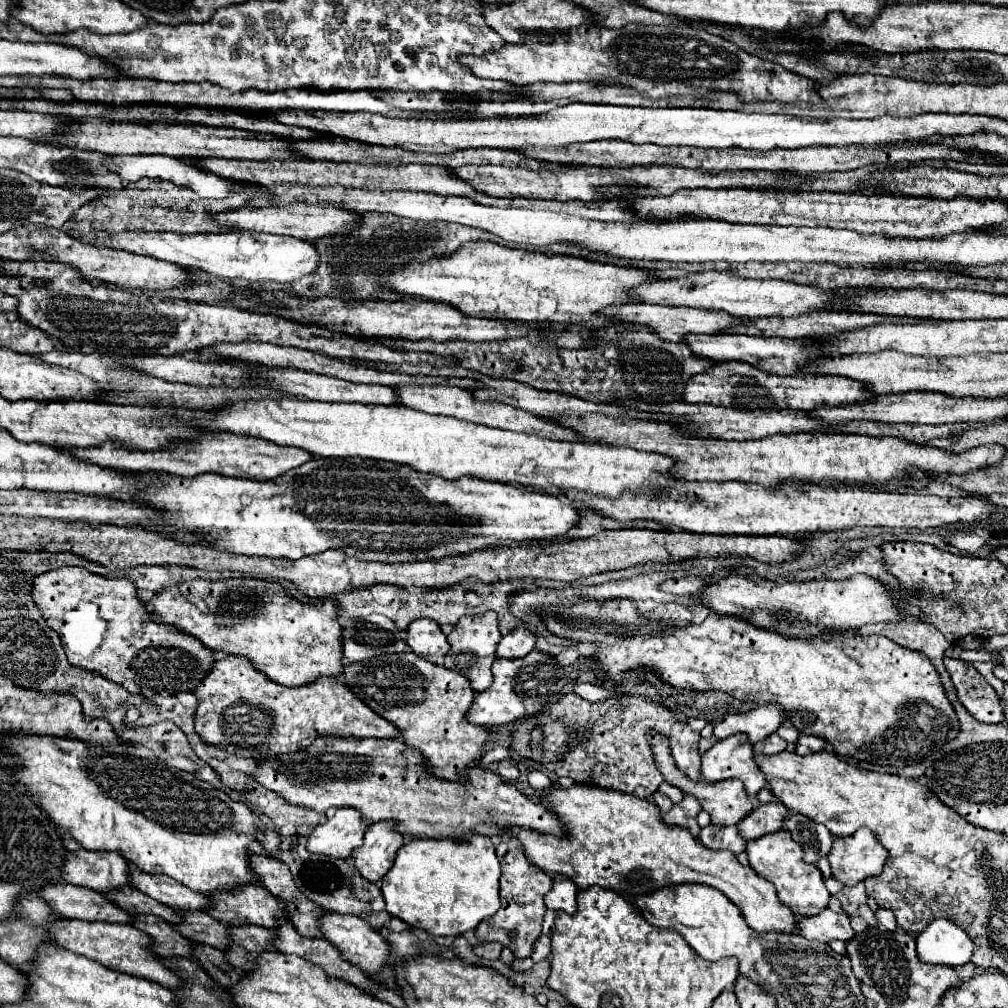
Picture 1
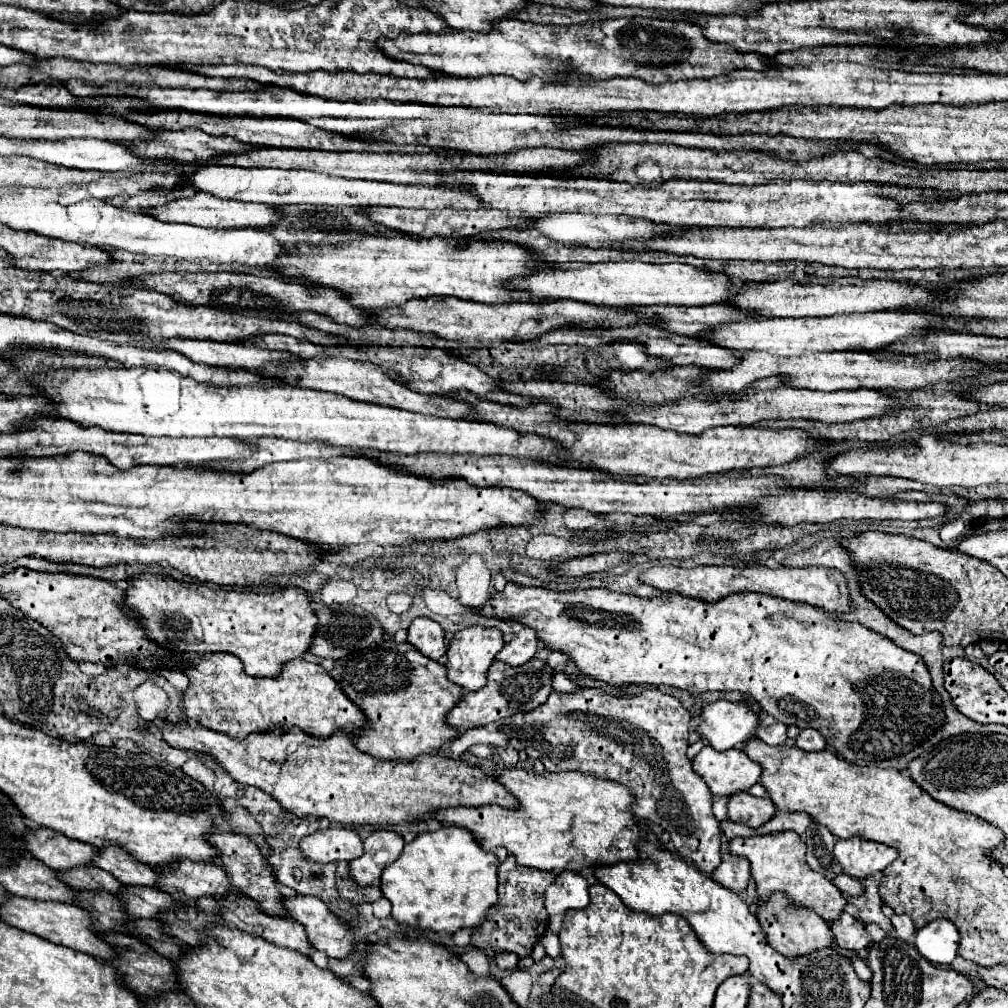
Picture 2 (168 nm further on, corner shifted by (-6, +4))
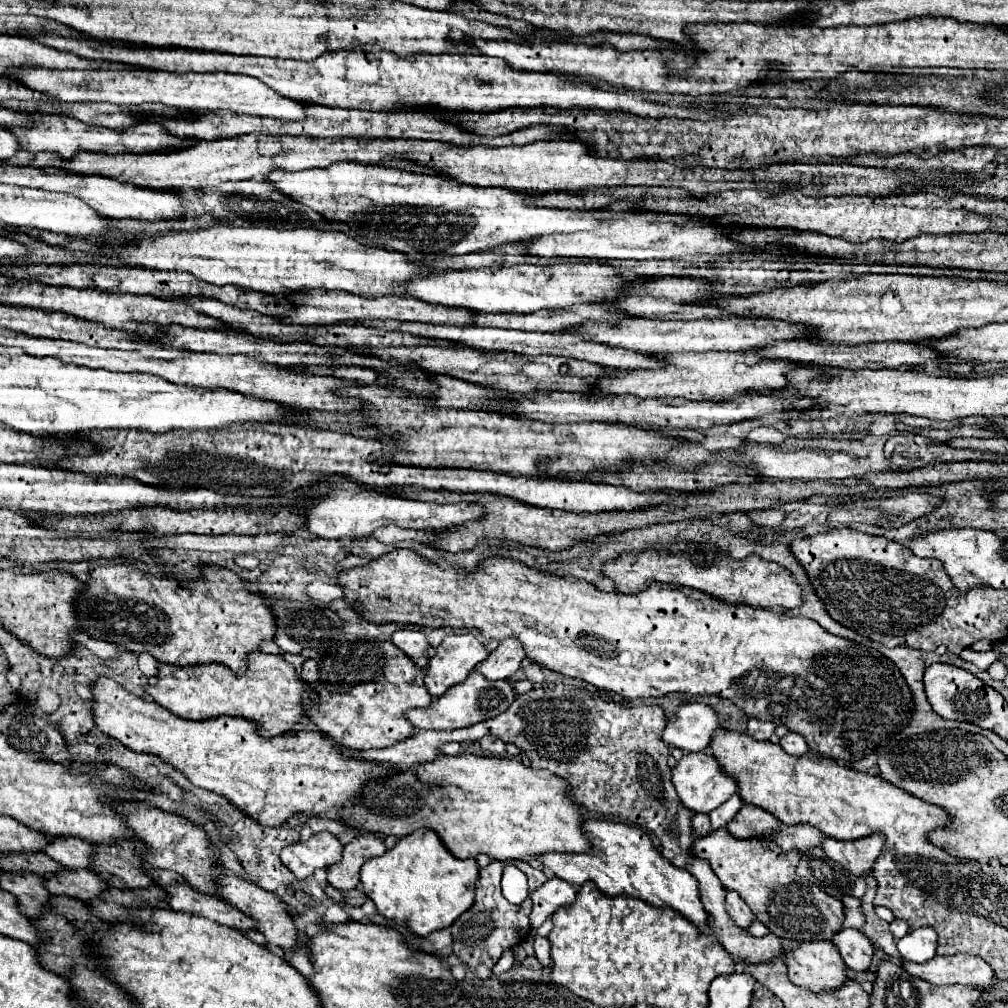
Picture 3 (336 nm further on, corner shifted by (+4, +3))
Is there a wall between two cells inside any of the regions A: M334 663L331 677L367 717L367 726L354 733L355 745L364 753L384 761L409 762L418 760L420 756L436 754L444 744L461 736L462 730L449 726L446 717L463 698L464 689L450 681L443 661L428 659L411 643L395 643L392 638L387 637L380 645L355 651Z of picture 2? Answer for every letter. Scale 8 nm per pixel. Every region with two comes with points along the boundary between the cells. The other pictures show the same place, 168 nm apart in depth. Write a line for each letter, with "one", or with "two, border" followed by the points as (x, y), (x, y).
A: one

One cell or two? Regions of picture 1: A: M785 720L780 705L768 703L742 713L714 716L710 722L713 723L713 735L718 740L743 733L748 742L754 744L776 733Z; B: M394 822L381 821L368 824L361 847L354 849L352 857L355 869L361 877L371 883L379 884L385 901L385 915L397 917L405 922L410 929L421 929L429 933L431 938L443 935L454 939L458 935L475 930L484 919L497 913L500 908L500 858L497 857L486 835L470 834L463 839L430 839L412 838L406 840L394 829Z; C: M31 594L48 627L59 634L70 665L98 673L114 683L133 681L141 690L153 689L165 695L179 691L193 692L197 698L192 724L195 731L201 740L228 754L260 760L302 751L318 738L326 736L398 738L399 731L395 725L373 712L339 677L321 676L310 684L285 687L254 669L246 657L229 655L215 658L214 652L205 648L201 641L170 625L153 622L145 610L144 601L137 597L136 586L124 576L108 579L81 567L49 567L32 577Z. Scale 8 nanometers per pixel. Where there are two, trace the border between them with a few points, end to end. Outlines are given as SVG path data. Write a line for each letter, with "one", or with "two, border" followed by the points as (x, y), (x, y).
A: one
B: two, border (406, 840), (396, 852), (392, 864), (379, 880), (379, 883)
C: two, border (216, 658), (212, 662), (211, 668), (192, 691)

